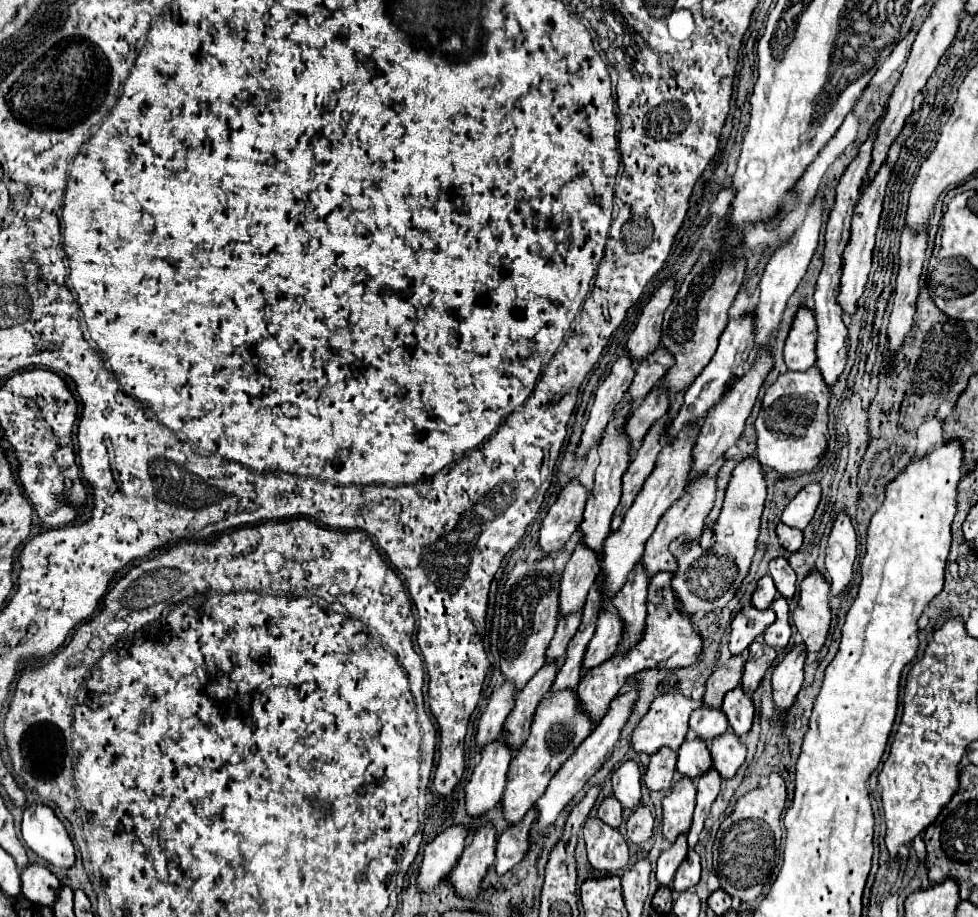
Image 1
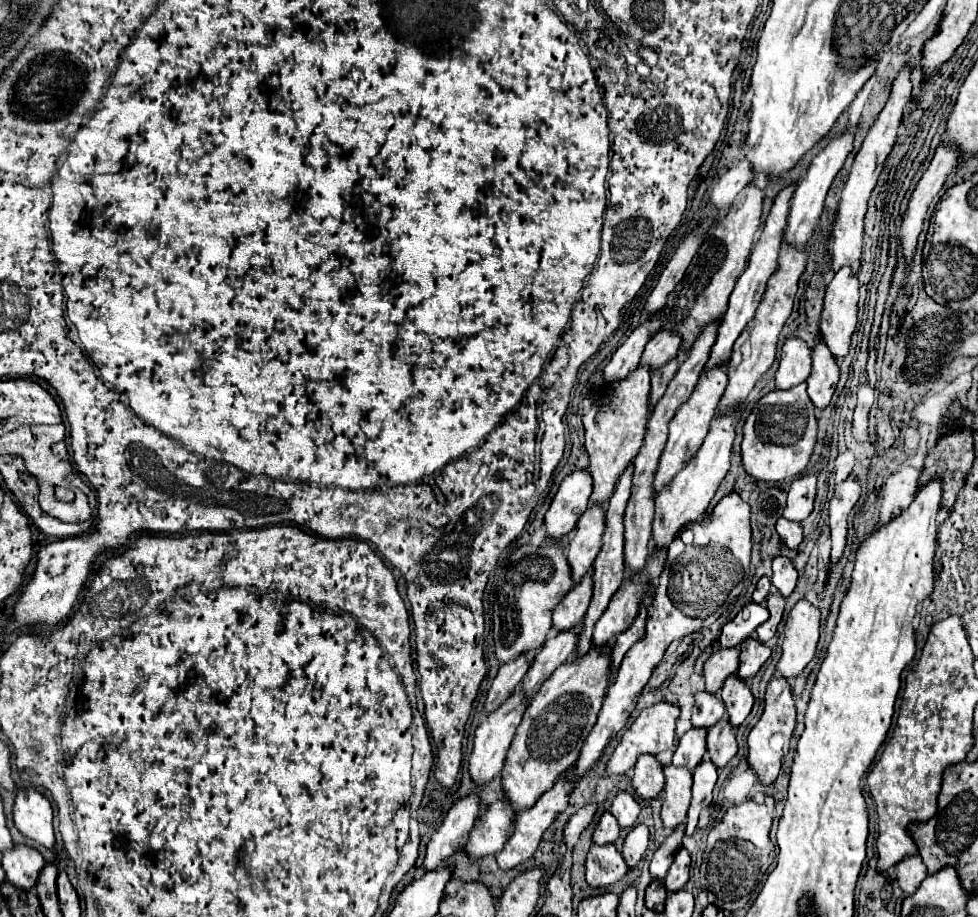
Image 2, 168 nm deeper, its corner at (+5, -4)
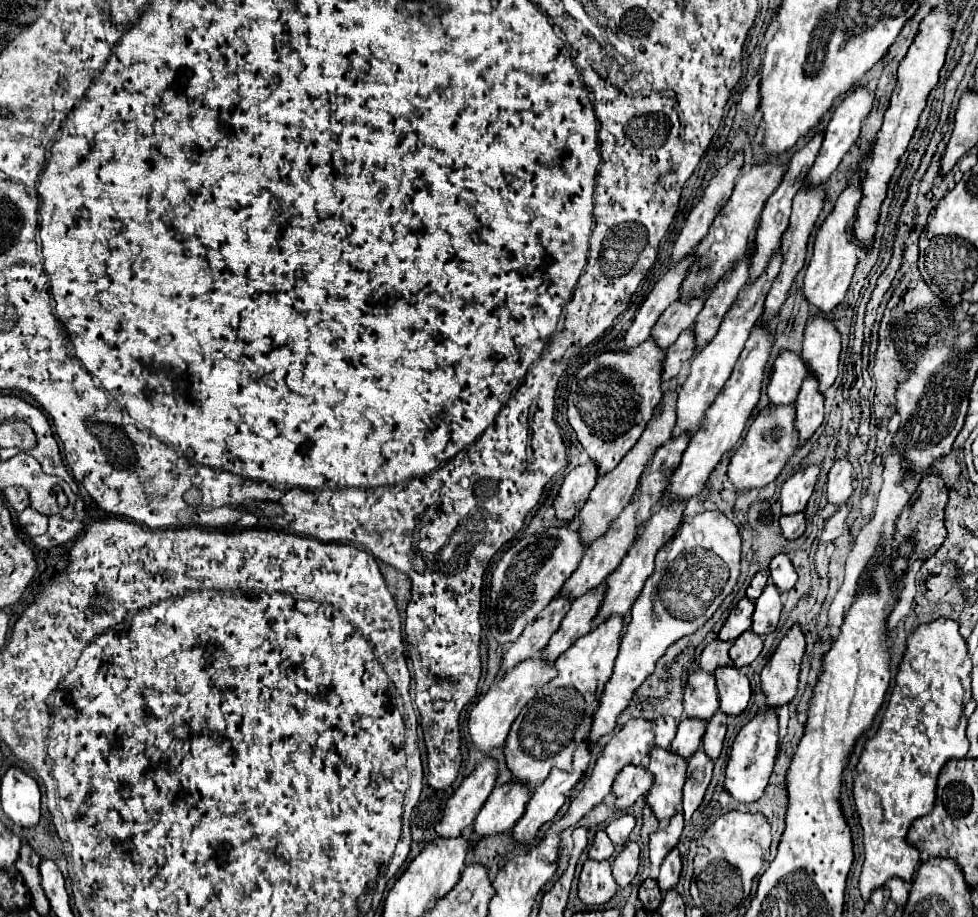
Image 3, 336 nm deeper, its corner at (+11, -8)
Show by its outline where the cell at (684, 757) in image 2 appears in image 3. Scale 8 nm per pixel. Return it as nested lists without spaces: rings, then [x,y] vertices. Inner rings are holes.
[[[683,719],[677,727],[677,737],[671,743],[673,753],[681,753],[683,757],[691,757],[701,745],[701,737],[705,733],[705,721],[699,719]]]

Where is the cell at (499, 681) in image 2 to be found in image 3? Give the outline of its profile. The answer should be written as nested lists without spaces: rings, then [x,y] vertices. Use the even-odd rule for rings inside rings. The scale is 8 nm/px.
[[[565,595],[553,597],[551,603],[539,613],[539,617],[525,627],[521,637],[507,647],[507,651],[503,655],[503,663],[501,663],[501,673],[505,673],[505,669],[517,665],[517,661],[523,661],[525,657],[533,657],[537,653],[541,653],[547,647],[551,635],[559,629],[569,607],[571,607],[569,597],[565,597]]]

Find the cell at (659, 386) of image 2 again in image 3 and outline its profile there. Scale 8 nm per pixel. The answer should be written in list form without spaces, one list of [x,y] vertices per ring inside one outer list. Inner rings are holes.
[[[693,327],[685,329],[679,339],[665,351],[665,365],[663,365],[663,381],[669,381],[673,377],[677,377],[681,365],[685,361],[689,361],[695,353],[695,335],[693,335]]]

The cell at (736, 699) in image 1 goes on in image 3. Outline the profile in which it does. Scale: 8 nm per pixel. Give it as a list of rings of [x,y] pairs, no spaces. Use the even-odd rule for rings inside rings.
[[[733,665],[717,667],[715,677],[717,677],[721,711],[727,715],[743,713],[743,709],[747,707],[747,701],[751,697],[749,679],[739,669],[735,669]]]

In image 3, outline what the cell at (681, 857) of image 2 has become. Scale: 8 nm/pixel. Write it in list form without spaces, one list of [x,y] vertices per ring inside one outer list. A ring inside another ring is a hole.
[[[673,849],[665,861],[661,863],[661,871],[659,871],[659,877],[657,877],[657,883],[661,887],[661,891],[669,891],[677,885],[679,881],[679,873],[681,873],[681,855],[677,849]]]

